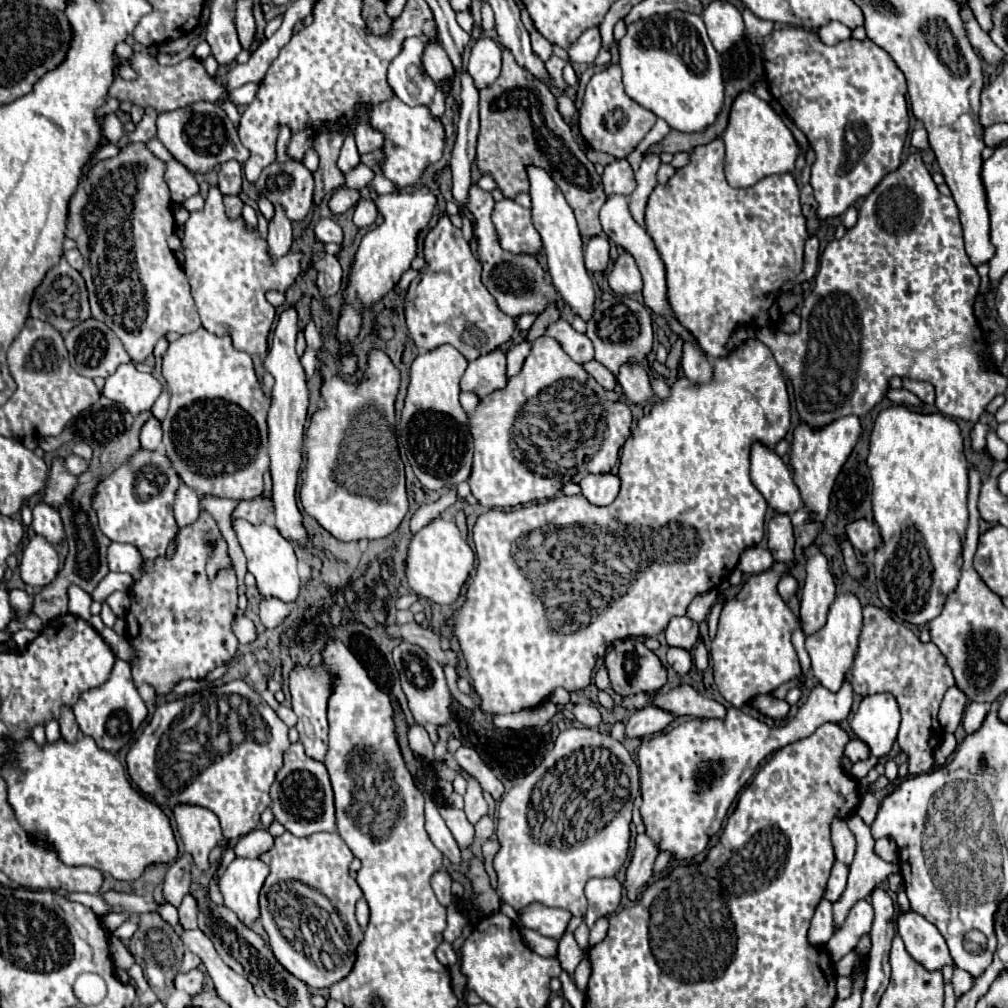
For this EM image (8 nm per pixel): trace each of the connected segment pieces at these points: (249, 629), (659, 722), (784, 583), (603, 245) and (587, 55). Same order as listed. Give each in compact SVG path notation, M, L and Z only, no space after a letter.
M239 614L239 616L235 616L235 622L233 622L233 634L237 636L237 640L241 644L249 644L257 638L257 628L247 616Z
M645 706L629 718L625 734L627 734L627 738L629 736L635 736L635 738L653 736L653 734L665 730L673 720L675 720L675 714L669 710L659 708L659 706Z
M783 576L781 582L779 582L779 586L777 586L779 594L781 594L785 600L789 600L789 598L797 592L797 588L799 588L799 584L797 584L797 580L795 580L793 576Z
M593 236L585 246L585 266L589 272L603 272L609 262L609 240Z
M593 26L581 34L575 46L569 48L569 60L577 64L593 64L599 50L601 50L601 34L599 28Z

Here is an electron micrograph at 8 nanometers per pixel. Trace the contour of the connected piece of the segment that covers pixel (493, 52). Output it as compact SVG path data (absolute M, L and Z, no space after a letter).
M483 36L475 42L469 54L467 72L473 76L475 86L481 90L483 86L489 86L495 82L501 70L501 46L495 38Z

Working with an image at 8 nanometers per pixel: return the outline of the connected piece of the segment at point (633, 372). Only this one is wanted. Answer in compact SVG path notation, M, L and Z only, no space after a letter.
M627 364L619 370L619 384L623 386L623 394L629 402L637 406L645 406L653 398L653 390L649 386L647 372L637 364Z

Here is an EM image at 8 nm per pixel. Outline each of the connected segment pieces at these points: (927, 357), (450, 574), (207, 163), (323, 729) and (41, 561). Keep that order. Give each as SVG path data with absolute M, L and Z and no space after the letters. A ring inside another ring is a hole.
M911 154L895 172L889 172L873 188L873 192L863 200L863 204L859 208L857 224L853 228L849 228L841 240L829 242L827 248L823 250L821 260L819 260L819 270L815 274L815 286L807 294L803 310L801 310L801 330L797 334L783 334L783 332L771 332L767 328L759 328L757 338L771 348L777 364L783 368L783 372L791 380L793 390L795 390L797 412L799 412L801 420L811 424L811 426L823 426L823 424L833 422L839 416L849 416L853 412L865 412L867 414L883 398L883 394L887 390L887 382L889 382L891 376L899 376L899 378L907 376L907 378L913 378L913 380L931 382L935 386L937 408L939 408L941 414L961 418L961 420L969 420L969 422L979 422L979 416L983 414L985 406L997 394L1003 394L1007 390L1007 378L999 372L991 372L991 370L985 368L985 362L989 358L989 346L983 338L979 322L973 316L973 302L975 302L977 292L979 292L979 274L971 266L971 262L967 262L967 254L963 250L963 234L961 234L961 224L959 224L959 212L955 210L955 202L953 202L953 198L945 198L943 194L939 194L935 182L931 180L929 170L925 168L925 164L921 160L921 154ZM857 270L863 270L865 276L857 278Z
M437 518L413 536L407 554L407 582L411 590L425 600L443 606L453 604L459 598L459 592L469 578L469 572L473 570L473 564L475 564L473 550L461 538L455 522Z
M195 102L187 108L159 114L157 138L191 172L209 172L215 164L223 164L227 160L245 164L249 158L249 150L241 144L237 128L231 124L225 110L213 102Z
M319 666L315 668L295 668L289 674L289 690L293 698L293 710L297 714L297 732L299 740L305 746L305 754L313 760L323 762L327 754L327 694L331 694L331 688L327 686L327 678L323 678L323 670Z
M33 536L23 550L19 570L25 584L33 588L49 586L59 570L59 558L55 548L45 538Z

